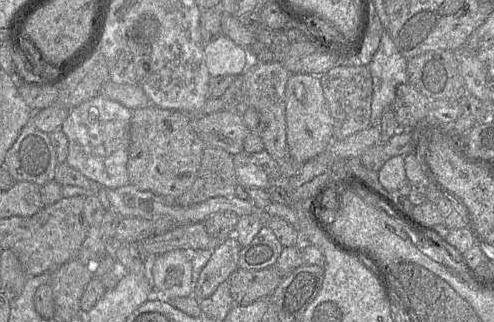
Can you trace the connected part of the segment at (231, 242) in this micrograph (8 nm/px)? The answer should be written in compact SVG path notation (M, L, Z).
M230 235L214 248L195 285L195 298L199 301L208 298L221 283L229 279L238 268L241 249L242 246L234 235Z

